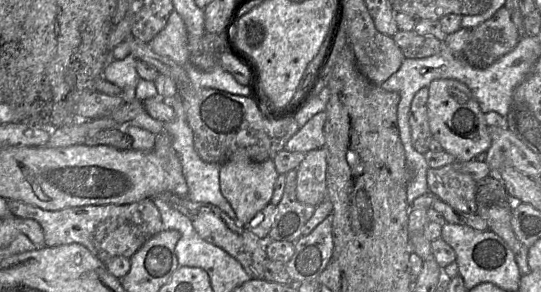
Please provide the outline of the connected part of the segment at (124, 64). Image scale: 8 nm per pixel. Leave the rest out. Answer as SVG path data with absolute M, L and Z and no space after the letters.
M132 53L122 60L110 59L104 71L103 78L108 82L116 84L122 90L121 97L125 102L131 102L136 99L136 87L138 78L141 77L137 73L138 60Z

